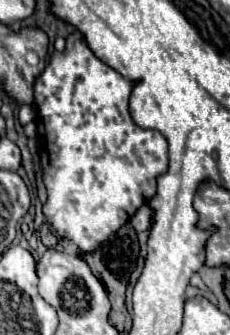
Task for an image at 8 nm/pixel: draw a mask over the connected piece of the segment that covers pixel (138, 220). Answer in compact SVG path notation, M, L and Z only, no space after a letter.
M147 204L141 206L141 210L137 210L137 214L129 220L131 226L135 228L135 232L145 232L151 226L151 210Z

